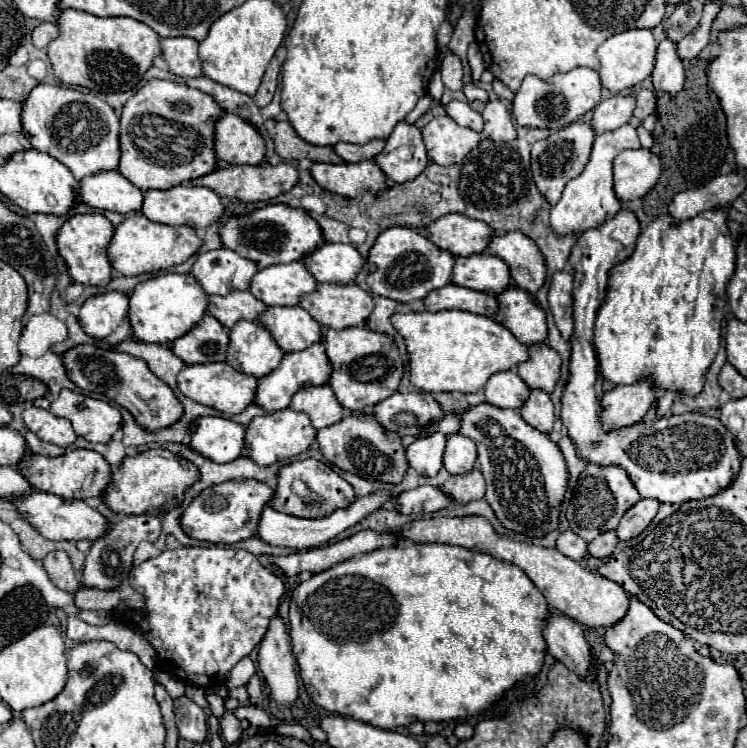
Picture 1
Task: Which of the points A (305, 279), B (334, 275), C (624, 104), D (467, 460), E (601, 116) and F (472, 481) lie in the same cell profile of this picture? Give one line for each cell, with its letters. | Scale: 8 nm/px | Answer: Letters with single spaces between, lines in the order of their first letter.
A
B
C E
D
F

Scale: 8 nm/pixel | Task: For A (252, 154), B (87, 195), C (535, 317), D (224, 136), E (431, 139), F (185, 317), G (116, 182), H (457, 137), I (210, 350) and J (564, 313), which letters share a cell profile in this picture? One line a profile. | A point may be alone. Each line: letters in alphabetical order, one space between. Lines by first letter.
A D
B G
C
E H
F
I
J

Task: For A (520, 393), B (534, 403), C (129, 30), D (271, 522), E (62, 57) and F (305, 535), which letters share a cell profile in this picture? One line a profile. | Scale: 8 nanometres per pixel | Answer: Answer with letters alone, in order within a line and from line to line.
A
B
C E
D F

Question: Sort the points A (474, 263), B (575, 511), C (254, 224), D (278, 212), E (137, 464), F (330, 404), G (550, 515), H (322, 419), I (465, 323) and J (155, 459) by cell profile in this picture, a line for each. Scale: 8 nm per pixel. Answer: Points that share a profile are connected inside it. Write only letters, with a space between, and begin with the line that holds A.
A
B
C D
E J
F H
G
I

